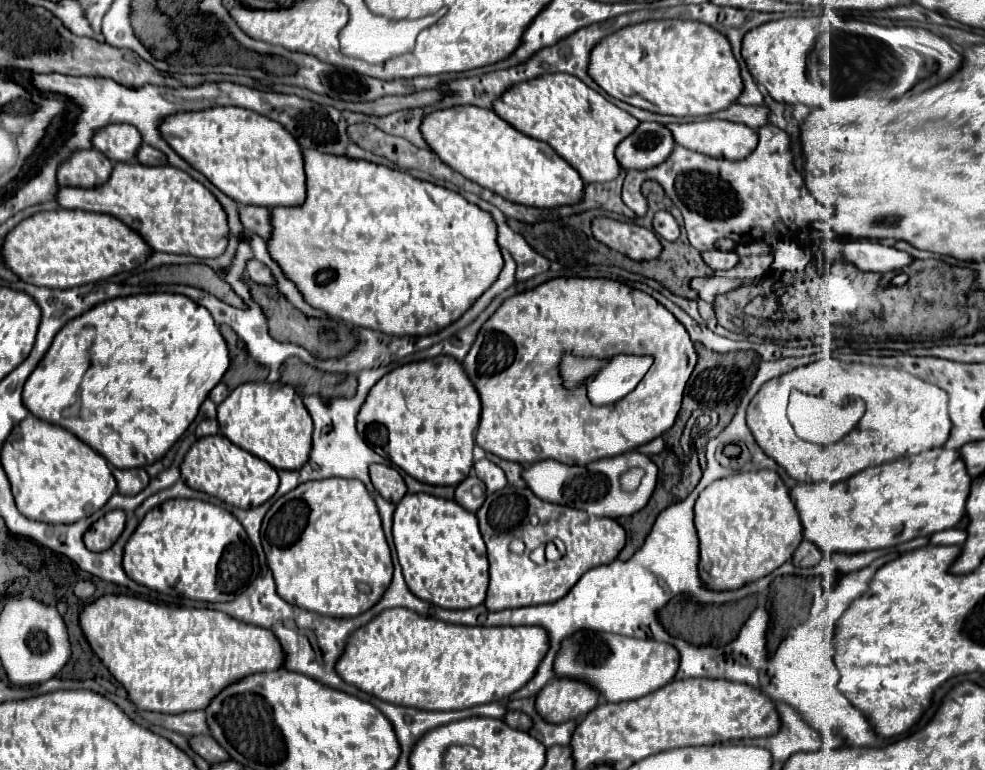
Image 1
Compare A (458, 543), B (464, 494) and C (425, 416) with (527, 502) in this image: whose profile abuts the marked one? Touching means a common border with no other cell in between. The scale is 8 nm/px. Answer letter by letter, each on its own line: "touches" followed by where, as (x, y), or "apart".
A: touches (486, 555)
B: touches (482, 504)
C: apart

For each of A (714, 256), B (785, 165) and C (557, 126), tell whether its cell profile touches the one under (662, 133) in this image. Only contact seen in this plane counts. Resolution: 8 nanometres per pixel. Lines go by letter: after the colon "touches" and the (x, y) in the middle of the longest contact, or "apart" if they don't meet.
A: apart
B: touches (653, 165)
C: touches (618, 144)

